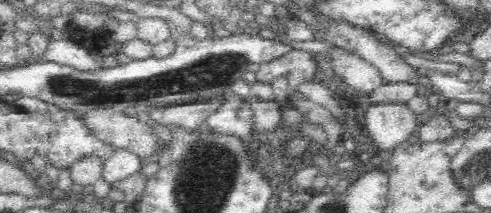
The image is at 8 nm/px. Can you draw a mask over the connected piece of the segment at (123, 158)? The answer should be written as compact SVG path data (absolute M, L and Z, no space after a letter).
M110 148L110 154L106 156L103 167L104 180L111 184L114 180L132 176L134 172L140 171L145 161L134 150Z

